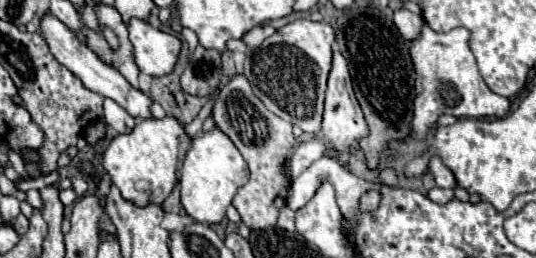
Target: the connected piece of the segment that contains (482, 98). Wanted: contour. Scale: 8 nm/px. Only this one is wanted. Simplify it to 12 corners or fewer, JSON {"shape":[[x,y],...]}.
{"shape":[[426,23],[416,69],[412,135],[440,115],[504,117],[510,101],[478,73],[464,27]]}

